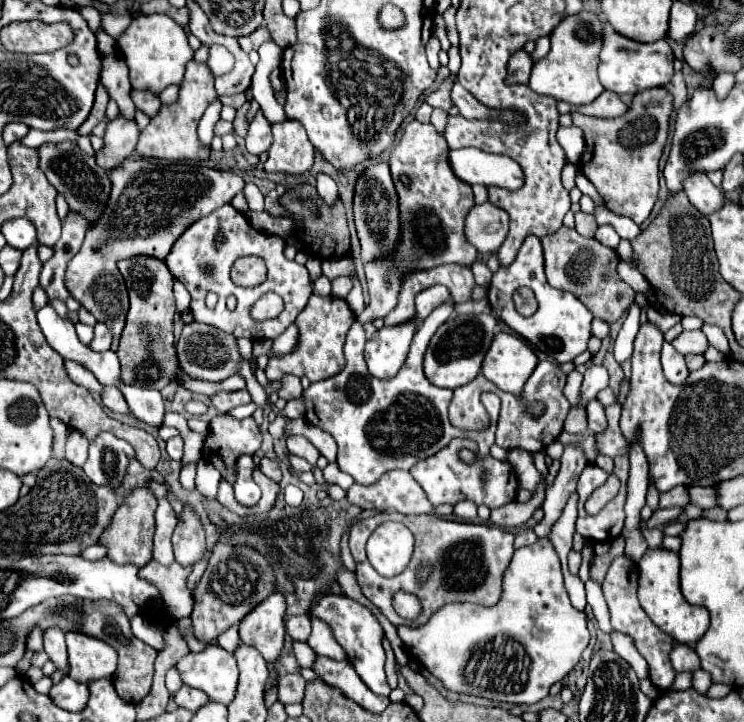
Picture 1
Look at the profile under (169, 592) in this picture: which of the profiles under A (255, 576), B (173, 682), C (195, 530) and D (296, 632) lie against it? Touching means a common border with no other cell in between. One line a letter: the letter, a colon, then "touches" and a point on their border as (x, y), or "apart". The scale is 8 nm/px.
A: touches (193, 604)
B: apart
C: touches (183, 565)
D: apart

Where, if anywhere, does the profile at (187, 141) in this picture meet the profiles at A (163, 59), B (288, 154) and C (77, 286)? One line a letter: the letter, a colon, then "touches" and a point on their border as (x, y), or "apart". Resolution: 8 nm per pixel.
A: touches (185, 70)
B: apart
C: touches (166, 162)

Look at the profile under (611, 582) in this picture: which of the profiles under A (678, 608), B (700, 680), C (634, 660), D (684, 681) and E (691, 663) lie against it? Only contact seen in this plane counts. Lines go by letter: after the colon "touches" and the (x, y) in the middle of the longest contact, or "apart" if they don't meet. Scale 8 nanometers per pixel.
A: touches (646, 612)
B: apart
C: touches (636, 649)
D: touches (670, 685)
E: touches (670, 658)

